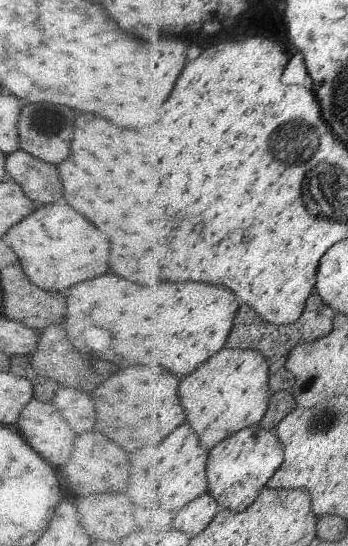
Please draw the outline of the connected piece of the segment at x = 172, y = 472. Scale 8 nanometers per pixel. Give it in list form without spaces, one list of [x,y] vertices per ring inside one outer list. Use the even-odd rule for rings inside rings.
[[[187,421],[163,443],[142,447],[133,453],[129,497],[143,507],[165,507],[179,511],[210,491],[208,465],[210,450],[201,443],[200,435]]]

